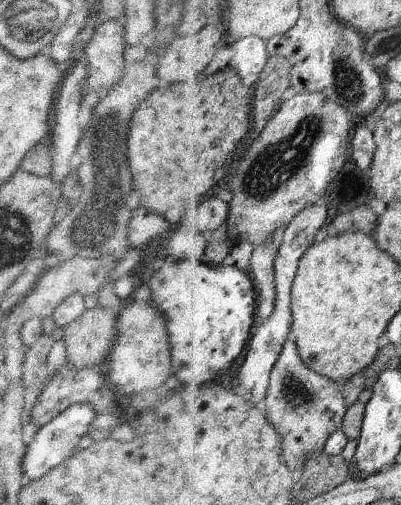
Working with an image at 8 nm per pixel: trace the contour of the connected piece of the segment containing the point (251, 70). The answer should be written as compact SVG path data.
M257 36L238 41L234 45L234 53L236 53L236 57L230 63L248 82L254 82L262 77L273 58L268 41Z

